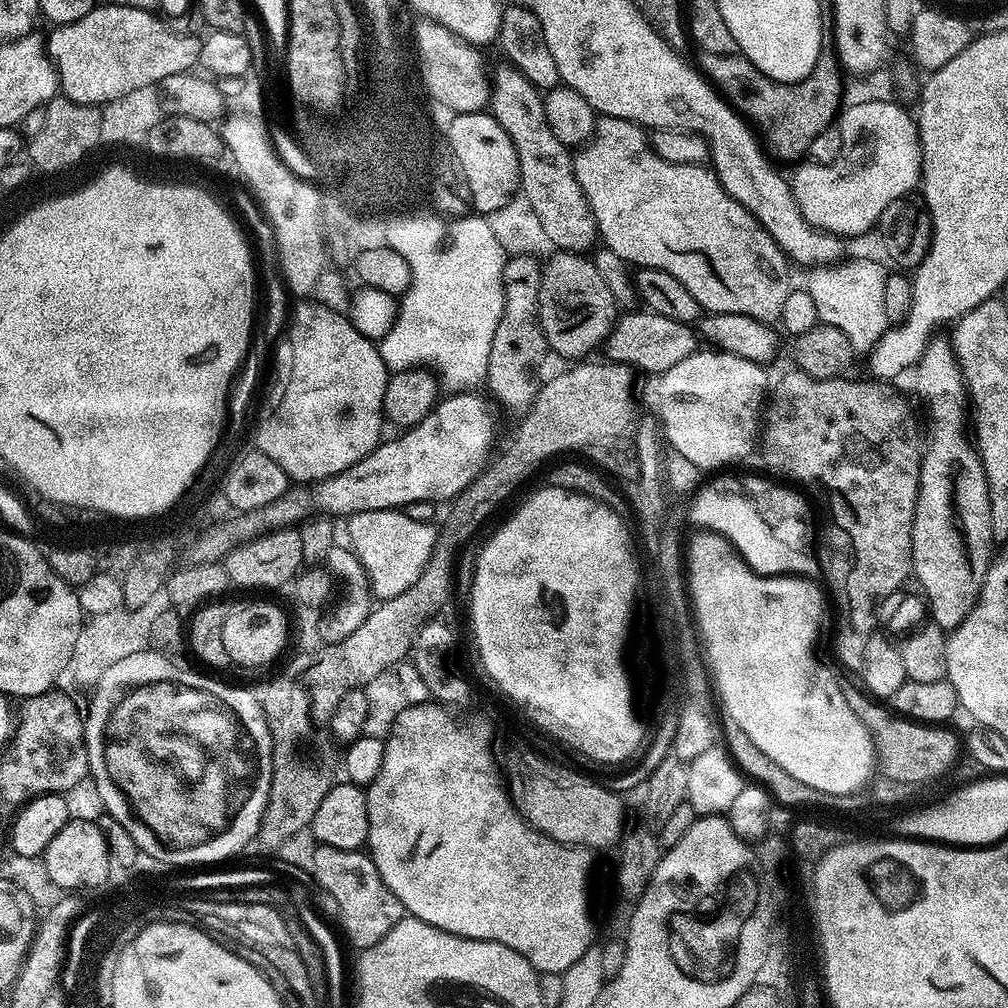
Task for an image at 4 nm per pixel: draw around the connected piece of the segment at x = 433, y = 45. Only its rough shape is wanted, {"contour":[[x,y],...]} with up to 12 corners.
{"contour":[[436,21],[416,26],[418,76],[456,114],[491,103],[484,58]]}

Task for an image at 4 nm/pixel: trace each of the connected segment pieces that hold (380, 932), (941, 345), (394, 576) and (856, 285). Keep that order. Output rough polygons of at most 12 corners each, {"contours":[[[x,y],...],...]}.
{"contours":[[[316,844],[310,872],[356,950],[405,919],[371,855]],[[951,339],[915,365],[928,445],[912,523],[931,623],[976,605],[994,555]],[[404,510],[346,520],[380,600],[425,575],[437,529]],[[844,258],[813,267],[820,323],[871,353],[890,327],[886,268]]]}

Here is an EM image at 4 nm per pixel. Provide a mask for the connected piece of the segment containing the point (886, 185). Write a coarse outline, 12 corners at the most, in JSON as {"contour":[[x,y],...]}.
{"contour":[[888,100],[838,116],[833,164],[790,176],[812,228],[849,238],[920,182],[920,130]]}

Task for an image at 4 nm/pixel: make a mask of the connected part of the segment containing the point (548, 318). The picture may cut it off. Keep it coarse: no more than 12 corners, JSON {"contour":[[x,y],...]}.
{"contour":[[551,253],[538,314],[549,349],[576,362],[618,319],[601,265]]}

